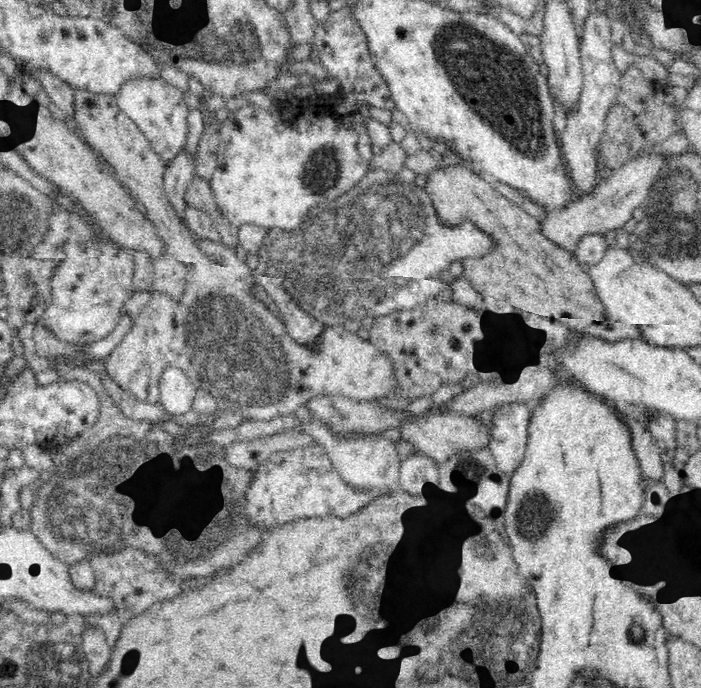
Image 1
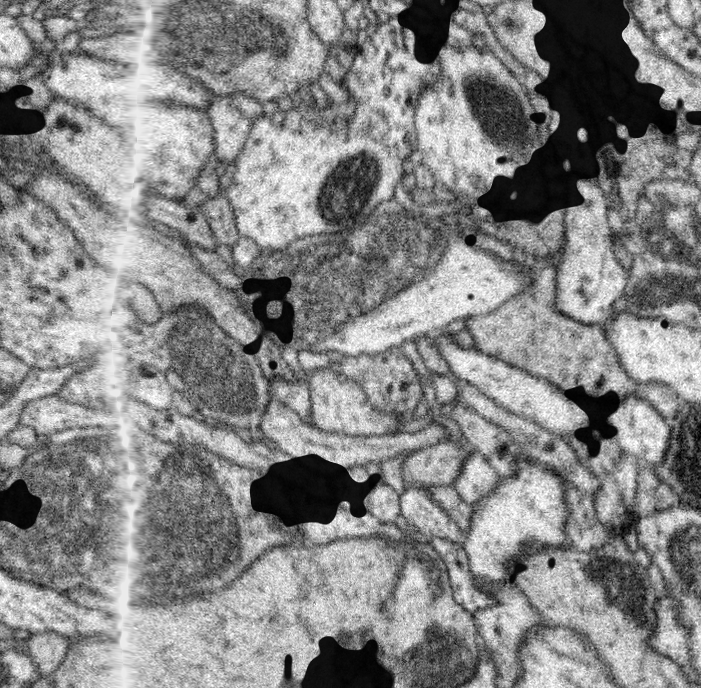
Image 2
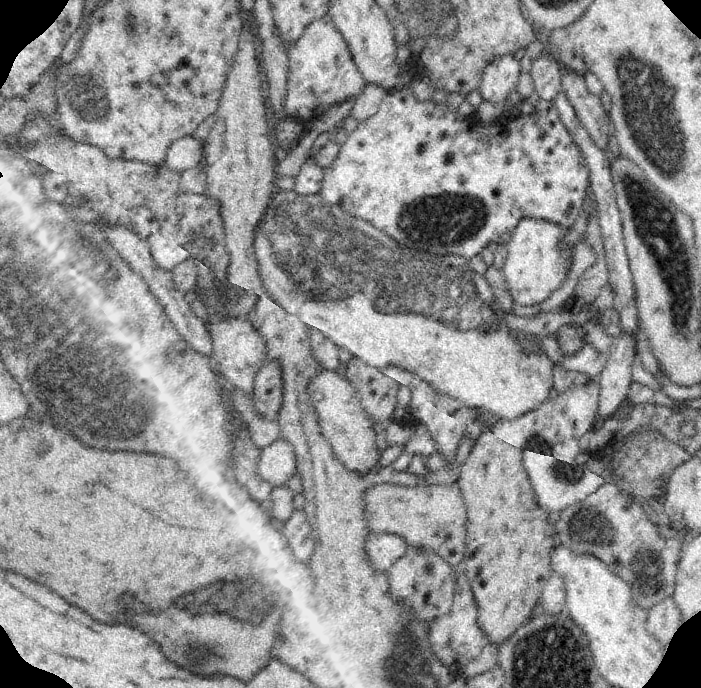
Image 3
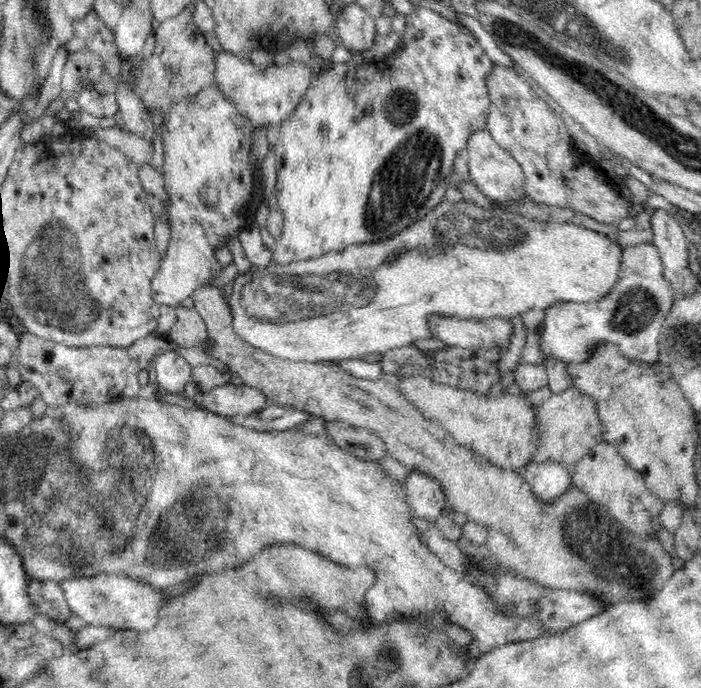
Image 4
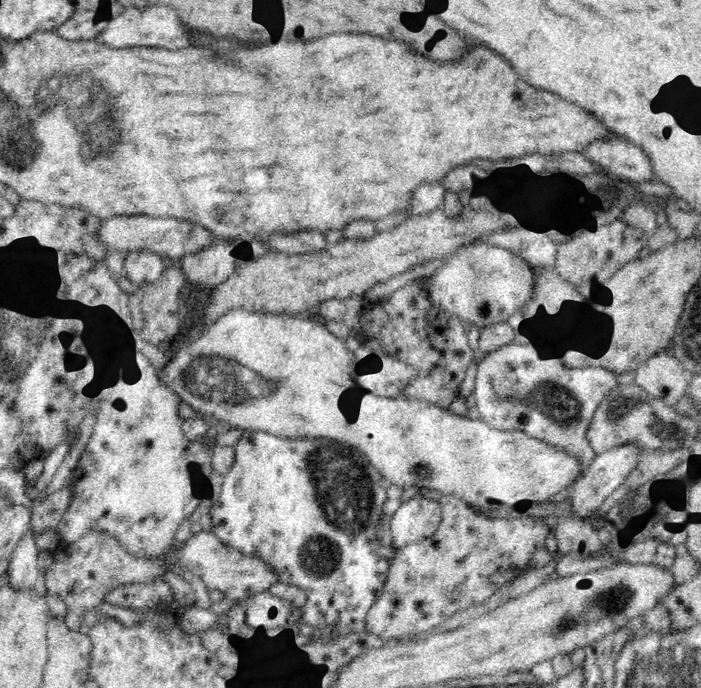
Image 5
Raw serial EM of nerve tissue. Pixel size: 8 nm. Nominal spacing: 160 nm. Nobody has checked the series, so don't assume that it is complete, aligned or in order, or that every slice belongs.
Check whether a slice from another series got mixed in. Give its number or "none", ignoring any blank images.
none

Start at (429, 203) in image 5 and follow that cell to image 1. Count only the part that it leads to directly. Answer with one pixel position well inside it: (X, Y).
(359, 461)

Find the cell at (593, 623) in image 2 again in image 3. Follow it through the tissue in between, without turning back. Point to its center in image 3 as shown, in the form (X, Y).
(383, 652)

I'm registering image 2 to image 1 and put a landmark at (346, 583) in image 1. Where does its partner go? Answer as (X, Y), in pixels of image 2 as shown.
(323, 610)

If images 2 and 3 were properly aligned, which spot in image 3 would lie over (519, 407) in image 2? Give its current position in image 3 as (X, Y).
(456, 515)

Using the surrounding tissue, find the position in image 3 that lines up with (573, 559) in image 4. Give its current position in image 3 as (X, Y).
(370, 626)

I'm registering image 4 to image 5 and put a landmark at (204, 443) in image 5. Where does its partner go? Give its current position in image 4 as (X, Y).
(261, 233)

